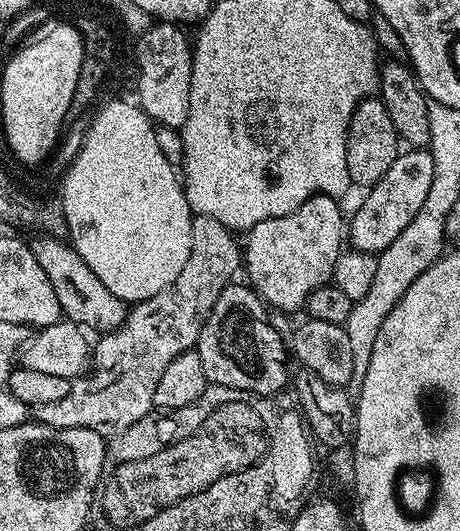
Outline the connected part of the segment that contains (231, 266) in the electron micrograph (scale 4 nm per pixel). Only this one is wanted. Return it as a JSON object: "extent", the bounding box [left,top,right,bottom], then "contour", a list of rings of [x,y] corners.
{"extent":[34,214,242,439],"contour":[[[195,214],[192,219],[192,238],[190,239],[190,259],[186,259],[186,267],[178,274],[178,279],[170,283],[170,287],[162,287],[158,295],[145,301],[137,301],[129,308],[128,318],[120,328],[112,333],[103,334],[100,342],[94,345],[94,364],[90,372],[72,381],[70,391],[66,391],[66,399],[58,399],[58,403],[37,405],[34,417],[39,424],[49,425],[55,429],[89,429],[100,437],[111,439],[126,431],[126,427],[134,427],[138,419],[153,412],[154,391],[158,388],[158,379],[162,379],[162,371],[167,365],[174,363],[178,355],[195,350],[196,341],[204,326],[204,320],[210,315],[218,295],[228,285],[233,284],[236,272],[242,269],[242,245],[236,242],[233,230],[228,229],[218,219],[210,219],[210,215]]]}

